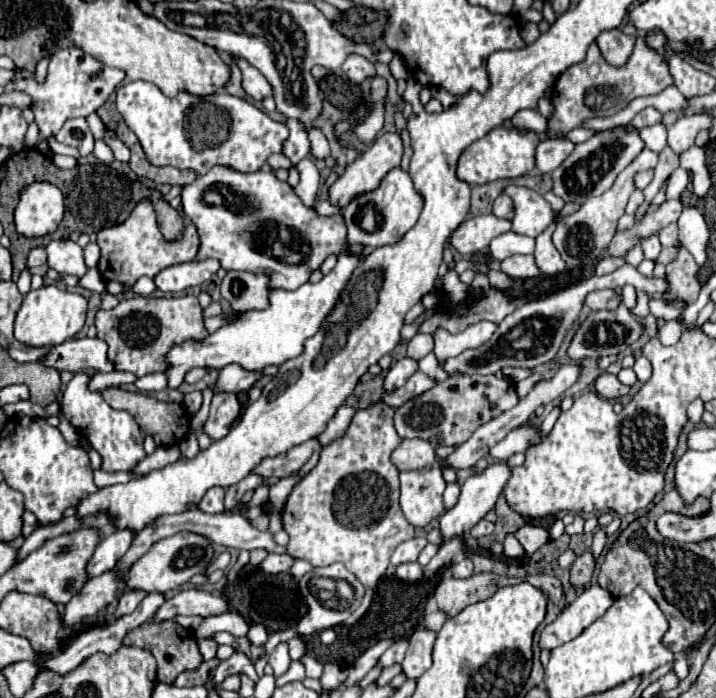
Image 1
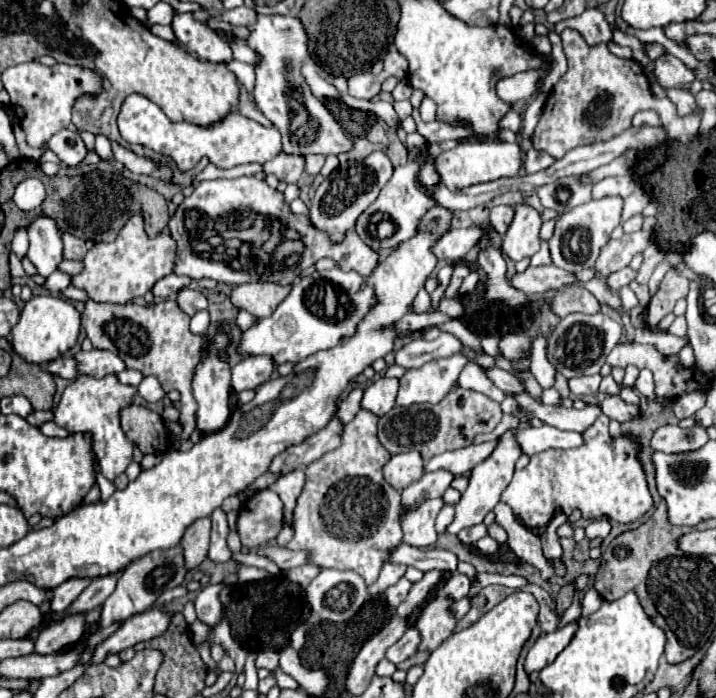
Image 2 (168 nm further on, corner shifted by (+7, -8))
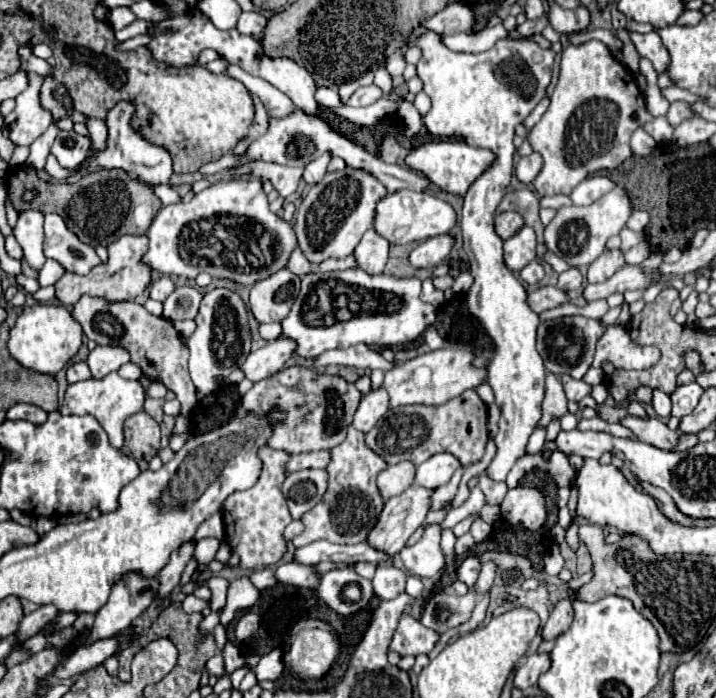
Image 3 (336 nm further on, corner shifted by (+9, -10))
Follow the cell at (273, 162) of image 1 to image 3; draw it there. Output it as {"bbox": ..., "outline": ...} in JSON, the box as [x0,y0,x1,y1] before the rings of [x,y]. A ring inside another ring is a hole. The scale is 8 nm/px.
{"bbox":[86,117,106,149],"outline":[[[88,117],[86,119],[86,127],[88,127],[88,133],[92,137],[94,147],[104,149],[106,147],[106,125],[104,125],[104,121],[102,119],[94,119],[94,117]]]}

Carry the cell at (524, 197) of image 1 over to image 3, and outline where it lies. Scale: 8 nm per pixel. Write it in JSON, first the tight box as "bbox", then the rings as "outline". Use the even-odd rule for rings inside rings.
{"bbox":[504,225,536,273],"outline":[[[524,225],[514,237],[504,241],[504,263],[512,273],[520,273],[534,259],[536,259],[536,235],[532,227]]]}

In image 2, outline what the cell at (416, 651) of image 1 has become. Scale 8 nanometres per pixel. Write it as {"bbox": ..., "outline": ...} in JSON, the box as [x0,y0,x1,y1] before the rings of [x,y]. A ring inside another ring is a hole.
{"bbox":[416,595,456,651],"outline":[[[438,595],[424,607],[422,617],[416,623],[422,639],[418,651],[434,651],[454,631],[456,619],[448,611],[450,603],[452,601],[448,601],[444,595]]]}

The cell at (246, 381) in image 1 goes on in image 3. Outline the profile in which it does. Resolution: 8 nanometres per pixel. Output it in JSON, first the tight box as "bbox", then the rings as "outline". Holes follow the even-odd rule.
{"bbox":[242,339,294,383],"outline":[[[294,339],[270,341],[248,355],[248,359],[242,365],[244,375],[254,383],[262,381],[280,371],[292,355],[294,355]]]}

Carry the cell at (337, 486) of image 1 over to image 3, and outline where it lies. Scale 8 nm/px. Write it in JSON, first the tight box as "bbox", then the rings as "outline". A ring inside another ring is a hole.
{"bbox":[292,427,386,547],"outline":[[[350,427],[348,437],[332,449],[332,461],[326,467],[330,475],[328,491],[314,509],[302,515],[306,529],[292,543],[296,547],[304,547],[316,539],[328,539],[332,543],[362,543],[368,531],[376,525],[384,505],[376,489],[376,477],[382,469],[386,469],[384,459],[366,447],[362,431]]]}

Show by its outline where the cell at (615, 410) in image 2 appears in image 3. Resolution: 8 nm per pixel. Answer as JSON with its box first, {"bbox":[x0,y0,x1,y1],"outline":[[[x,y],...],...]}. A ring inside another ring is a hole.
{"bbox":[622,417,680,451],"outline":[[[624,417],[622,419],[622,425],[628,427],[640,441],[644,443],[650,443],[658,449],[664,449],[664,451],[672,451],[680,439],[680,433],[678,431],[670,431],[660,419],[656,417],[650,417],[650,419],[638,419],[638,417]]]}

